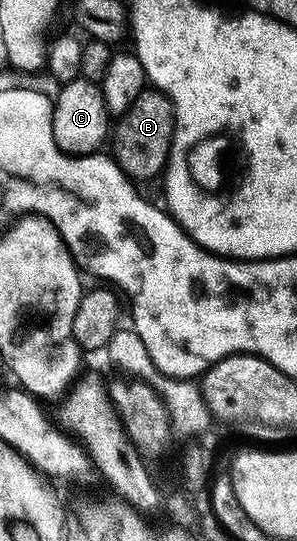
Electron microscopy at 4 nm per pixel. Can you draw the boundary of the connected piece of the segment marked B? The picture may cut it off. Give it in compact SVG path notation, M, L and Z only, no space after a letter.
M147 88L132 100L132 104L113 123L112 142L114 151L112 157L118 167L131 180L138 178L154 178L166 169L166 162L170 158L172 136L174 135L174 106L167 94L160 90Z

